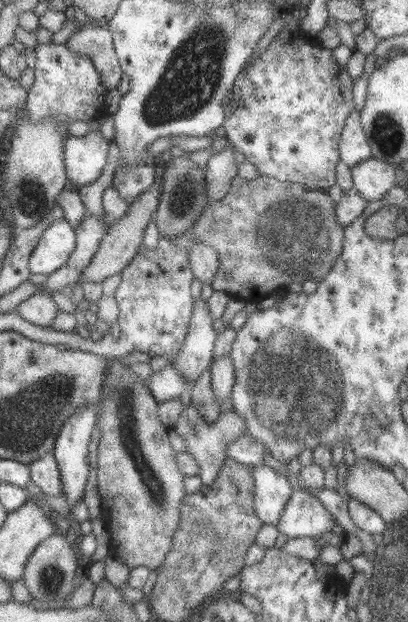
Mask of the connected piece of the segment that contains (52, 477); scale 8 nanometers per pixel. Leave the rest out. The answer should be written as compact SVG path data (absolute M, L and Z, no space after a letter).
M50 453L42 460L34 462L31 467L32 481L46 495L47 501L51 498L64 497L63 473L60 473L60 465L54 453Z

